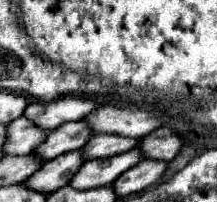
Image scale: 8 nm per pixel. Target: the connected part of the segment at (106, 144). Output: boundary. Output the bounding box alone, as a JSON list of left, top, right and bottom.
[80,135,138,159]

